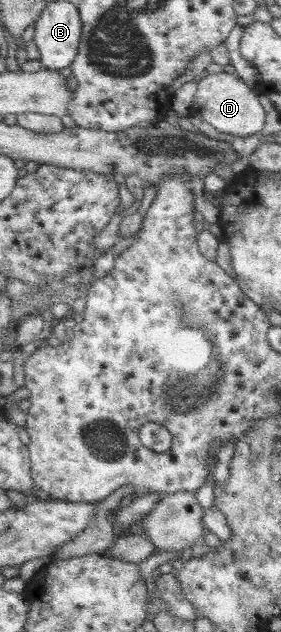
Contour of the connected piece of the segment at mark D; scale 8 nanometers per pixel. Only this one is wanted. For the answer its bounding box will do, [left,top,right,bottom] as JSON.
[190,72,264,137]

